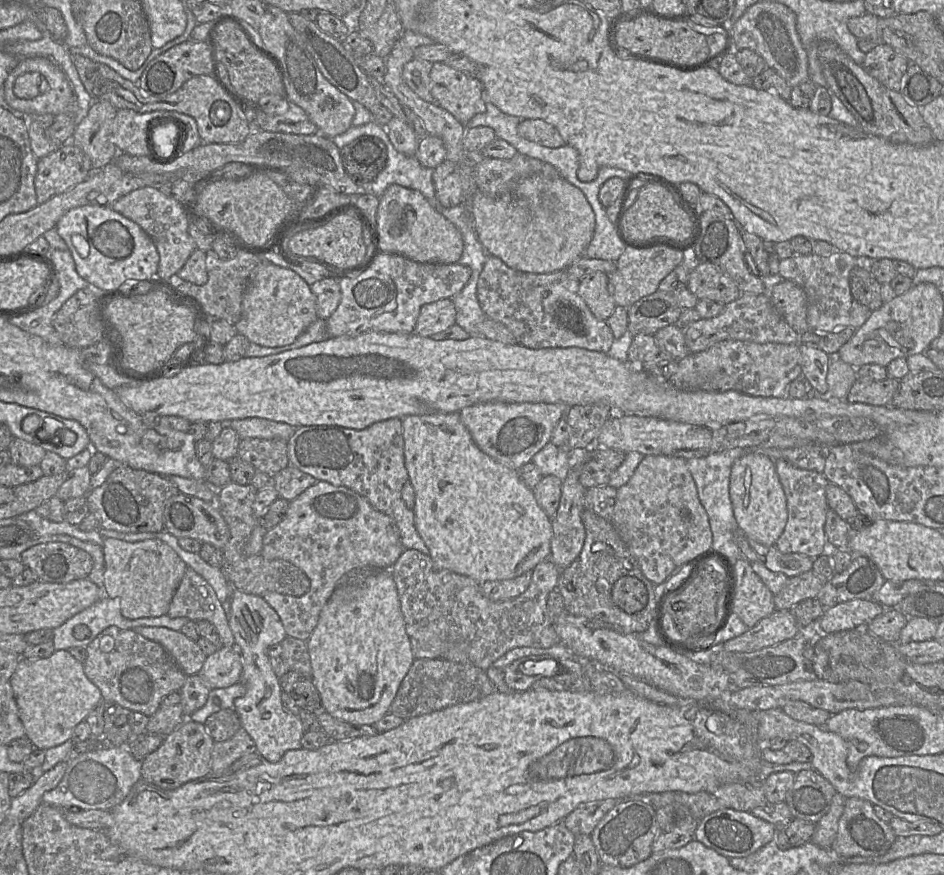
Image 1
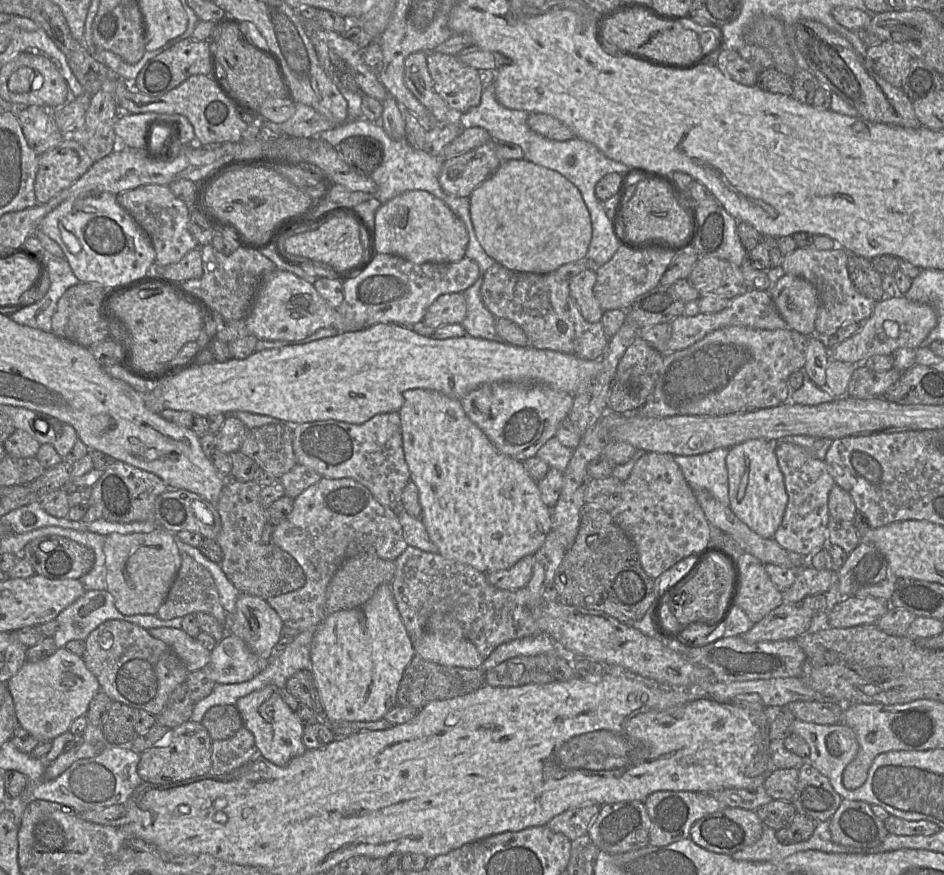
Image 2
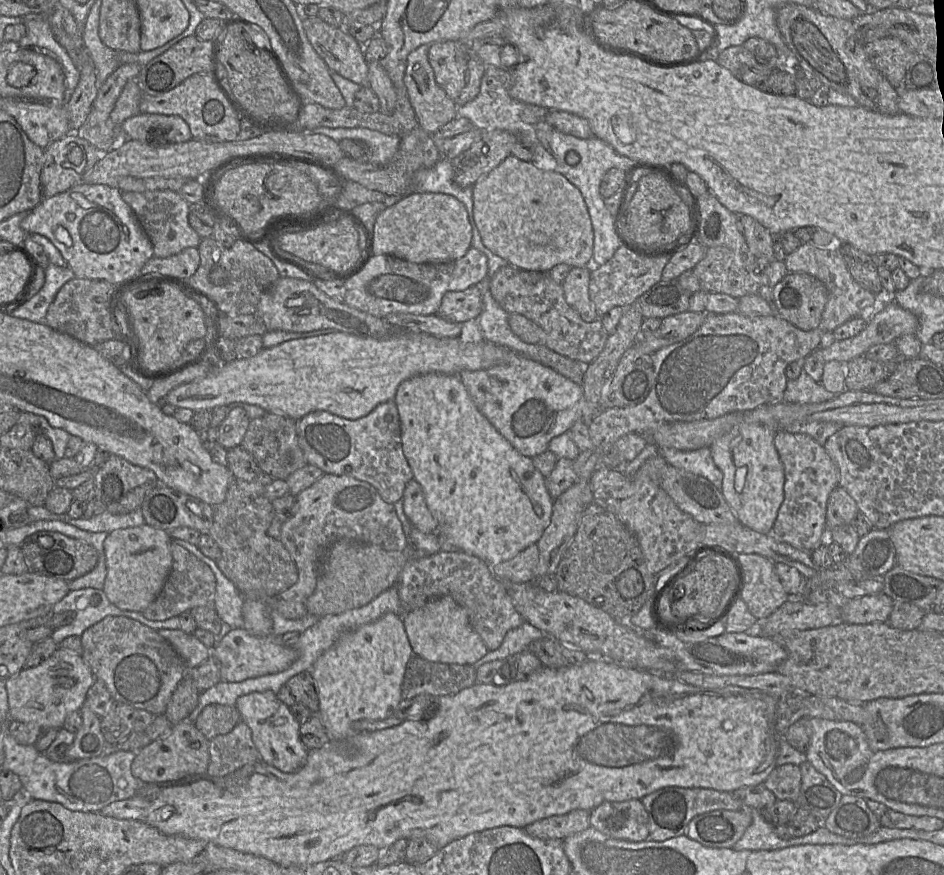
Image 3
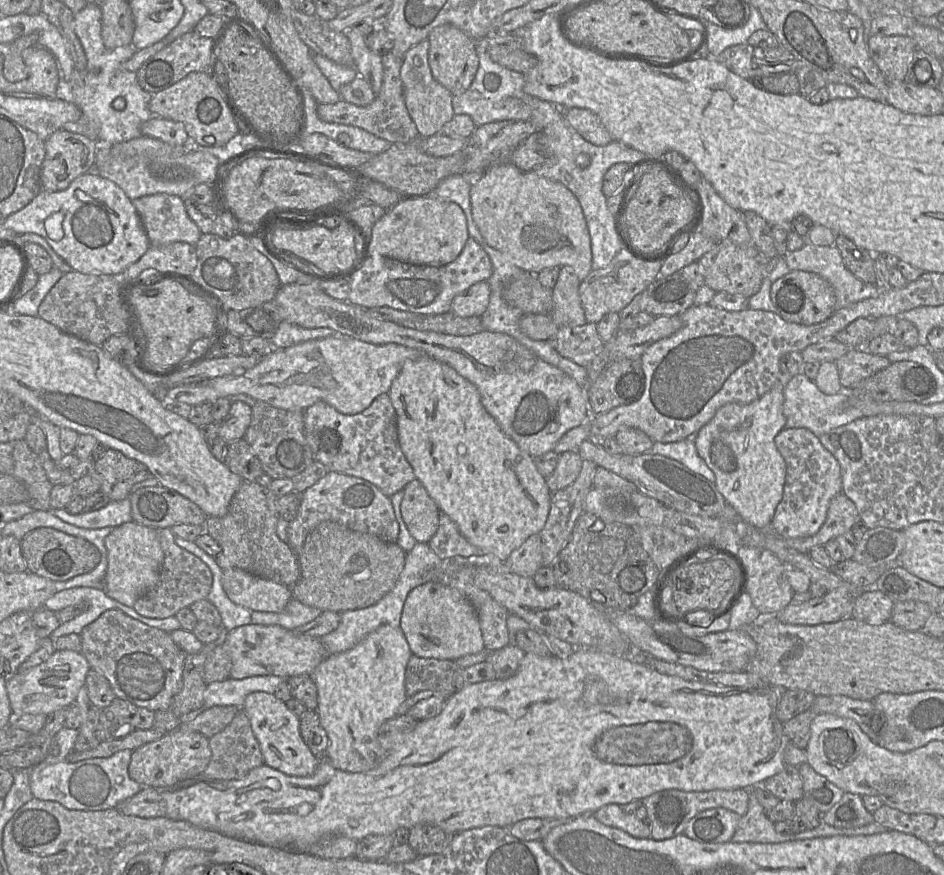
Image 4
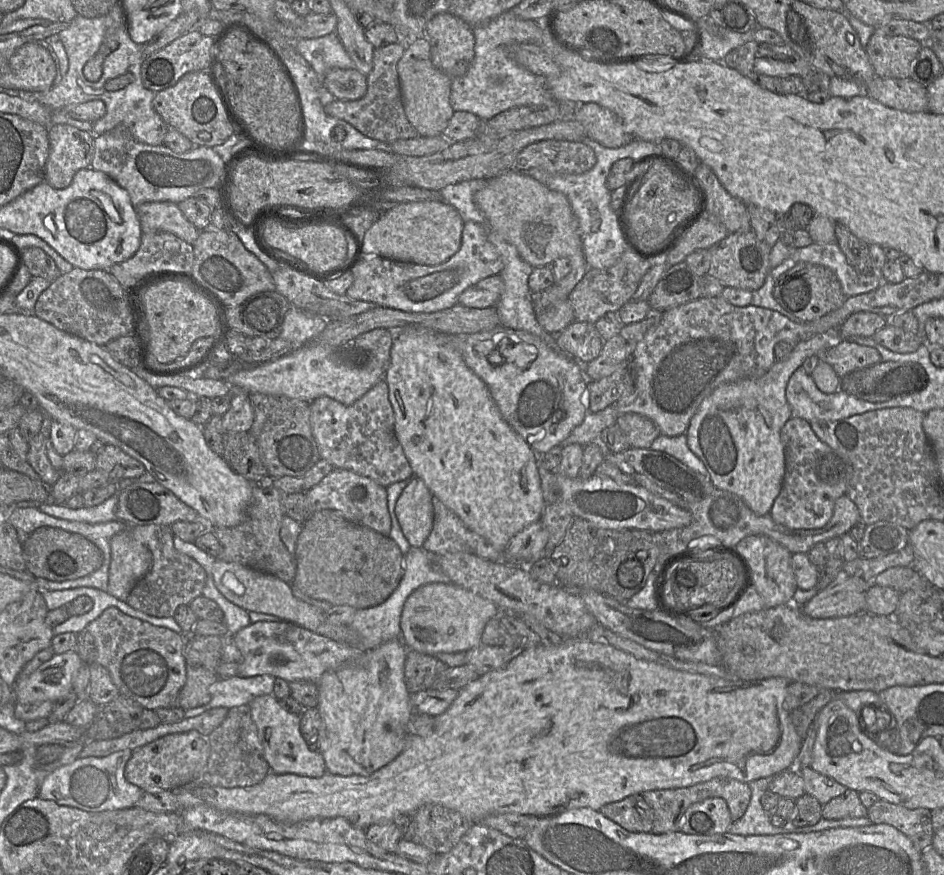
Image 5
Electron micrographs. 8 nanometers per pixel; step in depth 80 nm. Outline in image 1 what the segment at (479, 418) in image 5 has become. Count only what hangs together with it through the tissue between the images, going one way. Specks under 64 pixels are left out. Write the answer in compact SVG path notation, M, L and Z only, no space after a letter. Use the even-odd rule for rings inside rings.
M431 413L425 415L408 415L402 419L404 437L404 463L408 472L408 481L415 492L415 527L429 549L429 555L434 567L438 570L447 569L458 574L466 575L481 585L487 581L508 580L526 572L533 571L543 560L551 555L551 539L553 536L552 520L538 505L533 490L528 488L520 479L518 471L507 467L485 454L475 444L468 429L460 419L460 413Z

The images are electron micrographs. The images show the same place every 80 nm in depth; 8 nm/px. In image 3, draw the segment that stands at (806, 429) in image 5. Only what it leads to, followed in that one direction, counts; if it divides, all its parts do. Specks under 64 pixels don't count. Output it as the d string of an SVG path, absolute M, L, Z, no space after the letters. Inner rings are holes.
M777 431L774 446L784 467L784 500L772 528L772 535L799 550L811 552L827 541L826 513L831 492L839 486L839 470L823 446L812 437Z

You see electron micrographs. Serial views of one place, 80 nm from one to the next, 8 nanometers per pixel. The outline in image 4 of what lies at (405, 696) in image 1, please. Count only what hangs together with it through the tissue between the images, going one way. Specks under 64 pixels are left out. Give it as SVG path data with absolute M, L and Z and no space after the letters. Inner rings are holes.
M412 655L405 670L405 691L410 697L420 691L434 691L449 697L464 687L461 668L455 661Z

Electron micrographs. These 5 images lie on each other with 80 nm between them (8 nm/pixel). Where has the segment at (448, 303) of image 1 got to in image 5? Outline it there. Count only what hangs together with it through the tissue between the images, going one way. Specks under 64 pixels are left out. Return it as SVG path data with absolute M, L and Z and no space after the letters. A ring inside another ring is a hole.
M500 274L486 277L468 287L458 298L458 304L468 308L488 308L495 306L504 289Z

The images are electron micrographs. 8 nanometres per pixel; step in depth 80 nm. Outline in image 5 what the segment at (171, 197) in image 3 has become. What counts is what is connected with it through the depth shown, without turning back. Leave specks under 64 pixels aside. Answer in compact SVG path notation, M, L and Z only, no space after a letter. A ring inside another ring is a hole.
M145 202L137 208L142 233L170 232L193 245L200 231L173 202Z

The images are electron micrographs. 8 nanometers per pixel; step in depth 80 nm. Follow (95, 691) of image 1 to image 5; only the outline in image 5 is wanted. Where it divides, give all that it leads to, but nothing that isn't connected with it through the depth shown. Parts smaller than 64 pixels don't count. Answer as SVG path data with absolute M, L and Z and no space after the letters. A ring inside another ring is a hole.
M74 650L55 654L32 674L16 681L13 686L14 701L22 704L55 703L65 698L73 691L73 676L83 664Z

